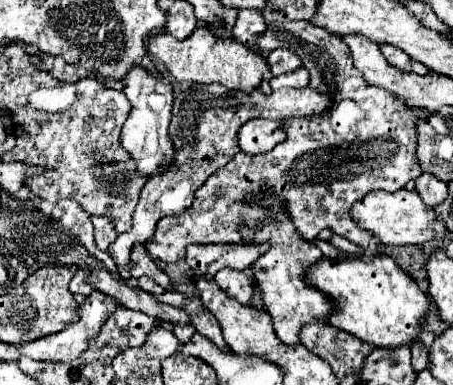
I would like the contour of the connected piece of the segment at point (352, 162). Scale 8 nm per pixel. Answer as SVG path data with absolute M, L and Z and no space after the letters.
M287 21L279 27L267 27L267 31L255 39L255 47L265 53L269 53L271 49L279 49L279 47L291 49L295 55L301 57L303 67L309 71L309 87L331 97L333 105L319 115L311 115L303 119L283 119L281 121L283 131L287 133L283 143L279 143L275 149L263 155L247 155L239 151L223 169L219 169L219 173L213 173L205 181L205 185L197 189L191 209L187 209L181 215L175 215L173 219L163 217L157 223L155 235L151 237L151 241L145 243L153 259L179 261L185 257L185 247L191 243L239 243L243 241L241 231L239 231L241 225L247 229L259 231L267 223L267 217L271 217L271 207L263 205L265 193L271 193L275 199L283 199L285 211L303 239L311 241L319 235L321 229L329 227L337 235L365 249L373 233L363 231L351 219L351 207L369 191L375 191L375 189L399 191L405 187L407 181L417 179L421 175L419 163L415 161L415 121L419 117L427 119L431 113L405 107L403 101L399 101L397 97L391 97L389 93L383 93L383 89L375 89L367 85L361 73L353 67L351 51L347 45L343 45L341 37L331 35L325 29L311 25L309 21Z

